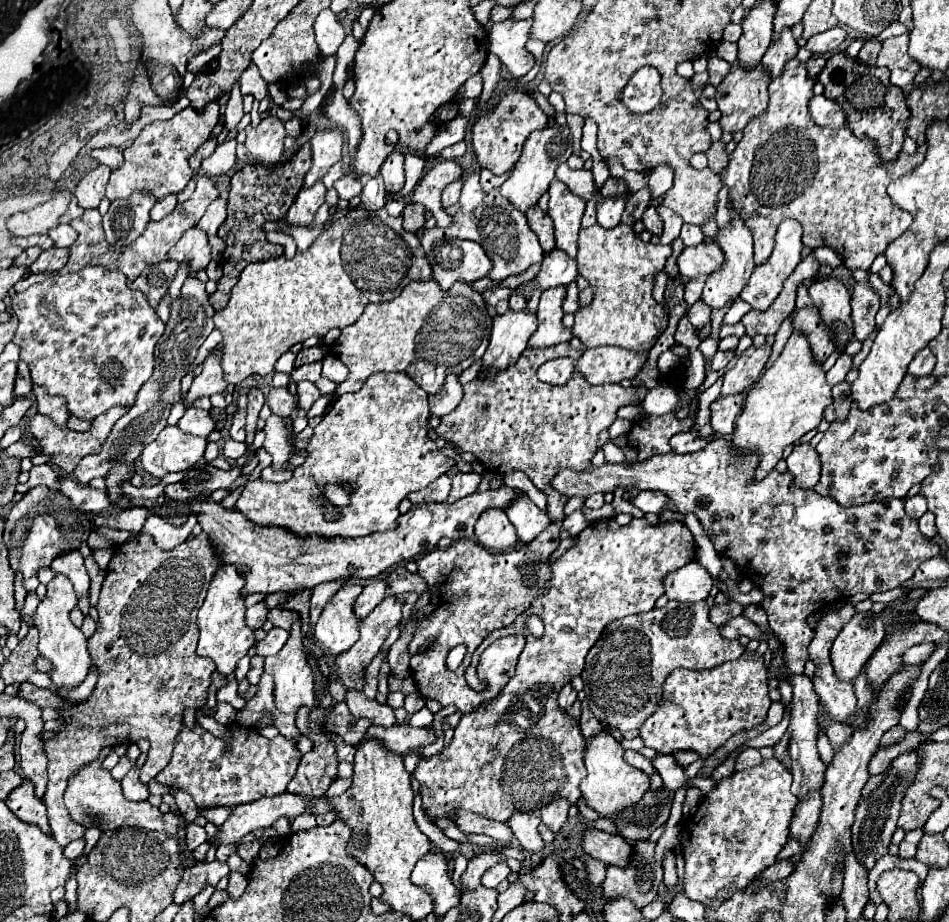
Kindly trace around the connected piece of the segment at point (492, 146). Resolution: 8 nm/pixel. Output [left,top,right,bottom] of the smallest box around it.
[473,92,547,174]

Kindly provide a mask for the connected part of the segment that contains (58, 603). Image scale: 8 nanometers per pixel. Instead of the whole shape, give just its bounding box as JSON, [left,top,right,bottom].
[35,574,91,688]

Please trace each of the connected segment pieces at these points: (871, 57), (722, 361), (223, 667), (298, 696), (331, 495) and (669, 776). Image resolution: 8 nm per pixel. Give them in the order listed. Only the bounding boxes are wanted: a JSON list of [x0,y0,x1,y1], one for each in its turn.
[[857,38,883,64],[711,350,733,372],[197,566,255,676],[265,622,315,714],[325,484,349,506],[651,754,701,794]]

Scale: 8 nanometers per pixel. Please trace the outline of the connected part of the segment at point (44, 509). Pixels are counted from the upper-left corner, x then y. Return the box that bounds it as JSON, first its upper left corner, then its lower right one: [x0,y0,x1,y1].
[3,486,91,592]

